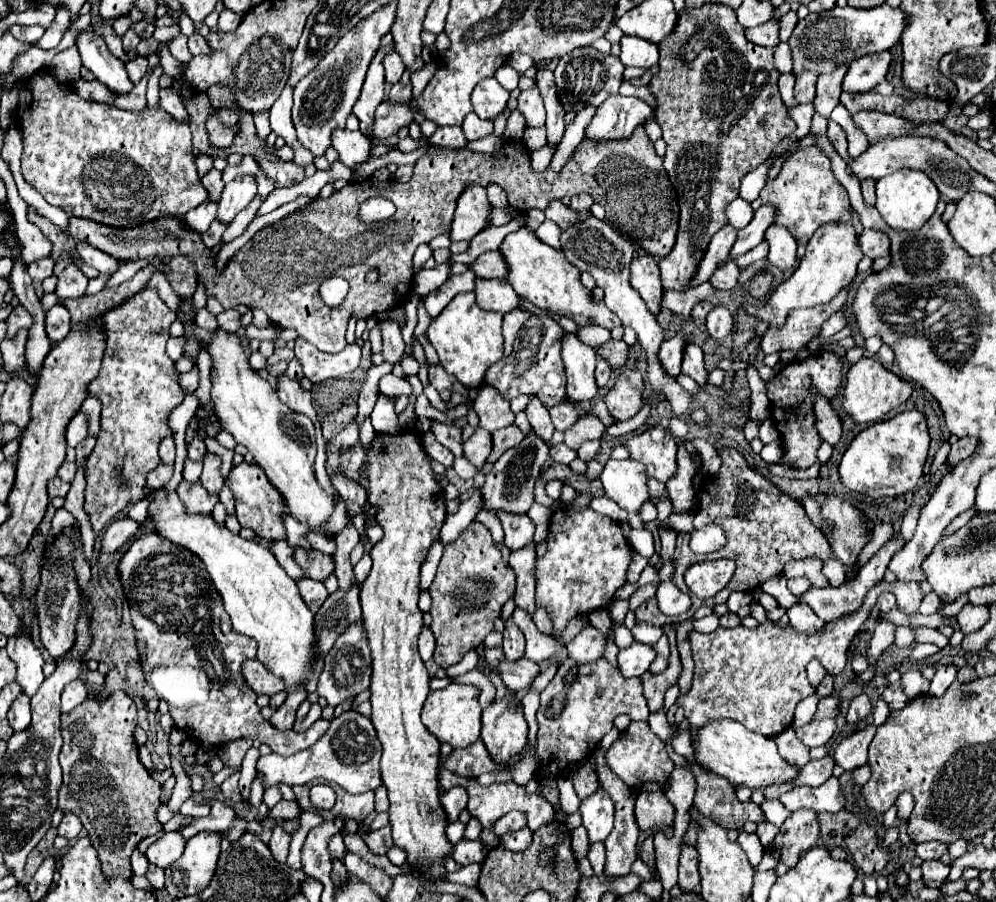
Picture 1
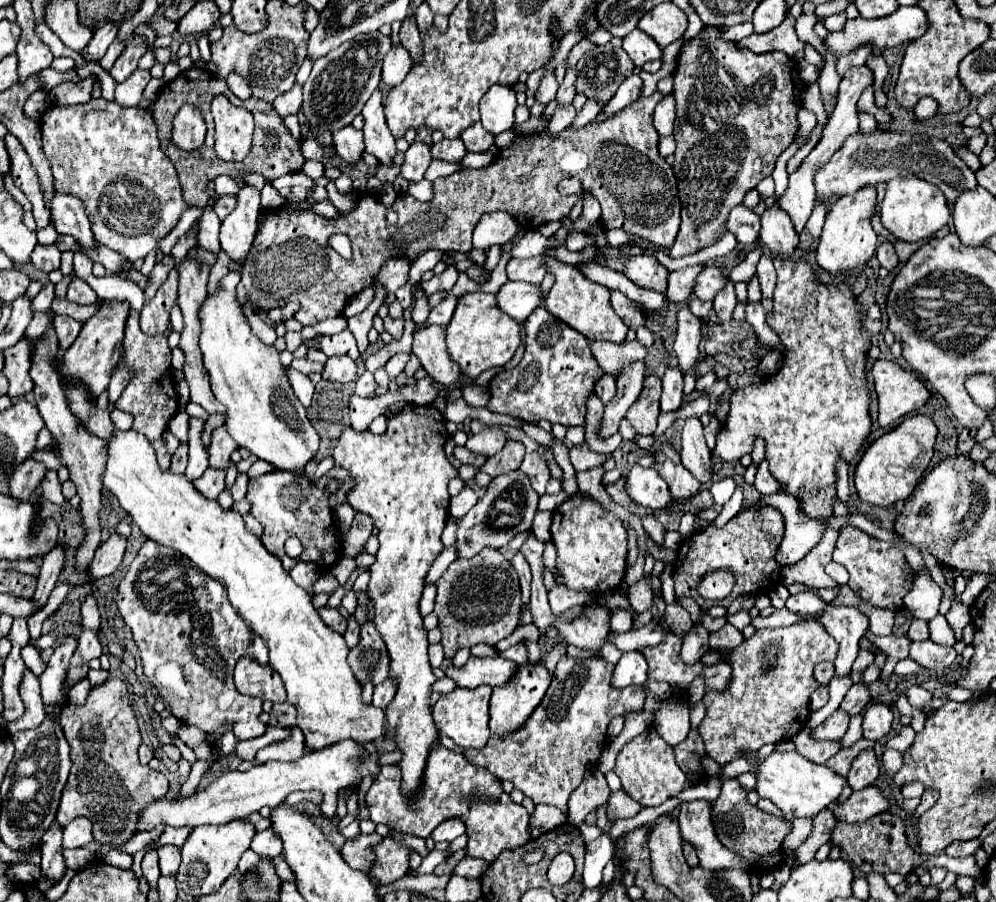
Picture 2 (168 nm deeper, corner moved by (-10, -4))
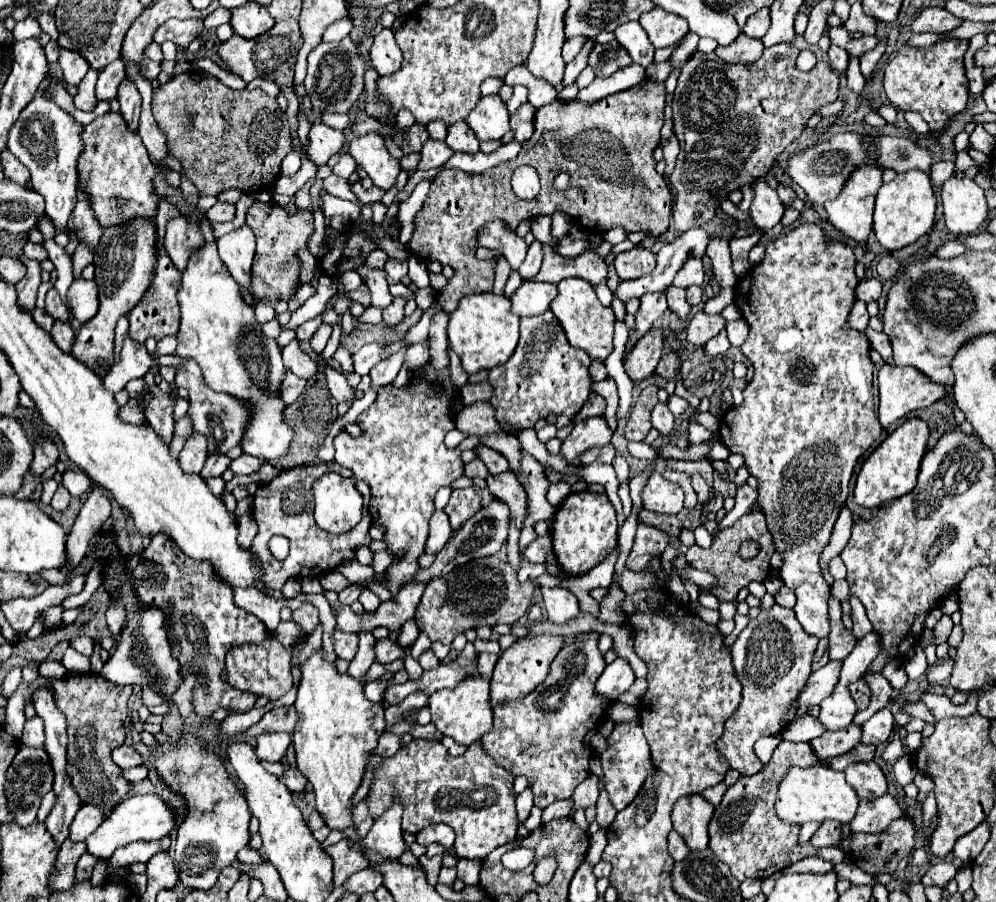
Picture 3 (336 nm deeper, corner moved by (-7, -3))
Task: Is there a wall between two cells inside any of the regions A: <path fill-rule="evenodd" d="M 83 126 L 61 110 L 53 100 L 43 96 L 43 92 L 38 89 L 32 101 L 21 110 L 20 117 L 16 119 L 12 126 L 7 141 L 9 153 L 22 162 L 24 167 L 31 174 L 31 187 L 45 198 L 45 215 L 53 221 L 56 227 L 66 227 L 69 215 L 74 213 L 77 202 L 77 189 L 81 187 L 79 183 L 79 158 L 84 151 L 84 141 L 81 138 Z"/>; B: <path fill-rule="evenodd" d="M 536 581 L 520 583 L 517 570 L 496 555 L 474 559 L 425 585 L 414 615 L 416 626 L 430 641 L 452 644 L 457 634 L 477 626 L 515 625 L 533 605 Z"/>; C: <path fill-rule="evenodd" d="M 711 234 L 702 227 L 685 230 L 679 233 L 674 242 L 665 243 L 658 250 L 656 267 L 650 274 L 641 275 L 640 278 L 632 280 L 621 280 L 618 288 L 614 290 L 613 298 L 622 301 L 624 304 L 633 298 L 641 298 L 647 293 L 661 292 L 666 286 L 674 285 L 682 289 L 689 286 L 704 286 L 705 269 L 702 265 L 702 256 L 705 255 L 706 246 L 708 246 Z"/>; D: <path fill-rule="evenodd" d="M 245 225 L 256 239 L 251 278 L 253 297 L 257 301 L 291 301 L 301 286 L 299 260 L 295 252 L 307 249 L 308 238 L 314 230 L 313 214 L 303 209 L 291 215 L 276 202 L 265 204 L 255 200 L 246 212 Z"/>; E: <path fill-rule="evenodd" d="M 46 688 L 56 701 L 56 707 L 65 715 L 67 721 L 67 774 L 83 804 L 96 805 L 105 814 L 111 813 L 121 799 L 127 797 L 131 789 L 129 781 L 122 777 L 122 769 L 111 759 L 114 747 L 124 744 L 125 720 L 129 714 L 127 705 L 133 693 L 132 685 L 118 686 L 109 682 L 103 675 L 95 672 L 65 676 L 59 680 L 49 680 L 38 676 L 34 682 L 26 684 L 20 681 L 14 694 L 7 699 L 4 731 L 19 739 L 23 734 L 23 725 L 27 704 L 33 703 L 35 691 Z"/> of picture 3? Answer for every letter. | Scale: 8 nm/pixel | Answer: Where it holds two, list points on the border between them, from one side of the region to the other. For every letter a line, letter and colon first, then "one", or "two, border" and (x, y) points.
A: one
B: one
C: two, border (701, 259), (695, 256), (689, 257), (675, 272), (672, 284)
D: one
E: one

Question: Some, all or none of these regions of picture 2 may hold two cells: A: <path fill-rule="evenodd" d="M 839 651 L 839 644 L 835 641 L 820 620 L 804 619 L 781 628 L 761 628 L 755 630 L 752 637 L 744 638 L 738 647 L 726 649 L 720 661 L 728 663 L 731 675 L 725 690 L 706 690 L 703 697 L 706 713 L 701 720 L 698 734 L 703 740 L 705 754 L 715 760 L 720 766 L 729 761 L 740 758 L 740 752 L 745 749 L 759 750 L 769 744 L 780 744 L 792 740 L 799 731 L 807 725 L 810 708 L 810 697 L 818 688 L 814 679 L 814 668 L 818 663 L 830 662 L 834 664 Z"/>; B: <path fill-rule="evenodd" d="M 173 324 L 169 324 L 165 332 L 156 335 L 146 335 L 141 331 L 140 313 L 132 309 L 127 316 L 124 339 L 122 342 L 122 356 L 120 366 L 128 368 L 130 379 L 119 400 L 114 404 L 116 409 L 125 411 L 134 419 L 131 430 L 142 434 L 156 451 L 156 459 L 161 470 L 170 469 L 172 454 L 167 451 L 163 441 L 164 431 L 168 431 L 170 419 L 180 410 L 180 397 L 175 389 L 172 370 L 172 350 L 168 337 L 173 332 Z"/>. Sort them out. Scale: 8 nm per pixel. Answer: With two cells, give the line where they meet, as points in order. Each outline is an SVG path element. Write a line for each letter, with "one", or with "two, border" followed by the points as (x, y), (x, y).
A: one
B: one

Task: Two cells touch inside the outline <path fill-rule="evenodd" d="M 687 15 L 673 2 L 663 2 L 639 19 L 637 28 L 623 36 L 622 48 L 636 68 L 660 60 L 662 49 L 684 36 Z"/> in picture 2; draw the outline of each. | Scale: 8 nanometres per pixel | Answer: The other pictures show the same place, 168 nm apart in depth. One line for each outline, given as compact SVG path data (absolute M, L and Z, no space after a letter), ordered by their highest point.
M663 2L653 7L637 24L637 28L652 37L661 50L684 36L687 26L687 15L673 2Z
M638 28L634 29L629 35L623 36L622 42L622 48L629 55L636 68L642 68L647 62L662 58L661 47L657 45L652 37L649 37L647 33L643 33Z

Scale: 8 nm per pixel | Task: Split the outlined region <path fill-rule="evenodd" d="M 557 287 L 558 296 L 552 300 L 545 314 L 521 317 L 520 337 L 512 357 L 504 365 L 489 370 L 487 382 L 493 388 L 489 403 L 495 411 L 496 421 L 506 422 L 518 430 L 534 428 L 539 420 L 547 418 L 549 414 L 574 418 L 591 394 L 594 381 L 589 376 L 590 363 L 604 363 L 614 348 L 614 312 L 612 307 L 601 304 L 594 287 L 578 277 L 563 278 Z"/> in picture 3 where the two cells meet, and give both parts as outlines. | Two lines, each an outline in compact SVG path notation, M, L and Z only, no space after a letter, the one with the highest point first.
M563 278L557 285L558 296L551 302L550 311L560 321L568 343L584 350L593 361L602 363L612 353L614 338L614 312L612 307L603 306L594 291L594 287L583 278Z
M550 309L539 316L521 317L519 331L519 341L512 357L504 362L504 365L498 365L489 370L487 382L493 388L489 403L495 411L496 421L506 422L518 430L524 430L534 428L539 420L547 418L549 414L574 418L591 394L591 385L594 381L589 376L589 366L593 360L584 353L584 350L568 343L560 321Z

